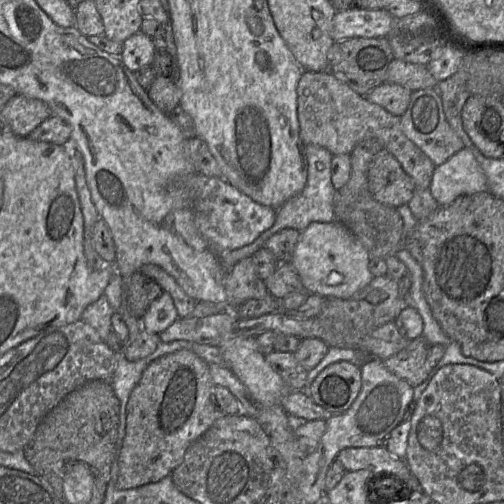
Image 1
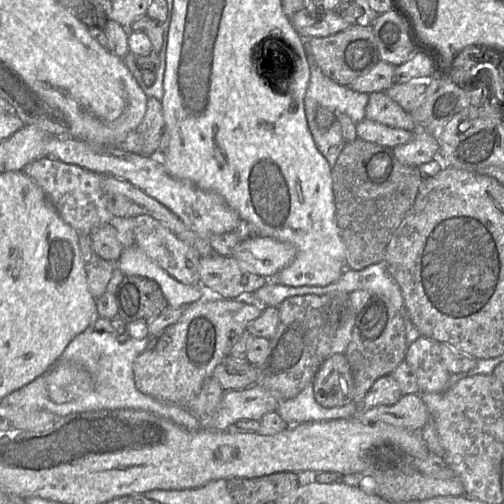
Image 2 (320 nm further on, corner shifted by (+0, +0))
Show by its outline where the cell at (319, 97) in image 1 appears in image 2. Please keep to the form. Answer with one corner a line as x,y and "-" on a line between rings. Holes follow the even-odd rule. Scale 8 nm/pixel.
367,118
356,124
357,137
380,146
394,148
411,140
413,132
390,127

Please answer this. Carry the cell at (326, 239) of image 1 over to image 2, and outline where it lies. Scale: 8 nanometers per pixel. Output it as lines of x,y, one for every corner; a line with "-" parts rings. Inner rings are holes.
258,236
240,241
231,256
246,271
272,279
293,261
296,249
289,243

